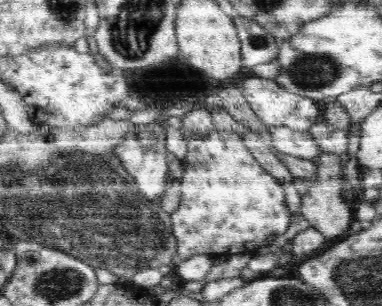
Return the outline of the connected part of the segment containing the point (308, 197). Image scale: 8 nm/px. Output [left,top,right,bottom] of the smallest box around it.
[300,153,354,247]

